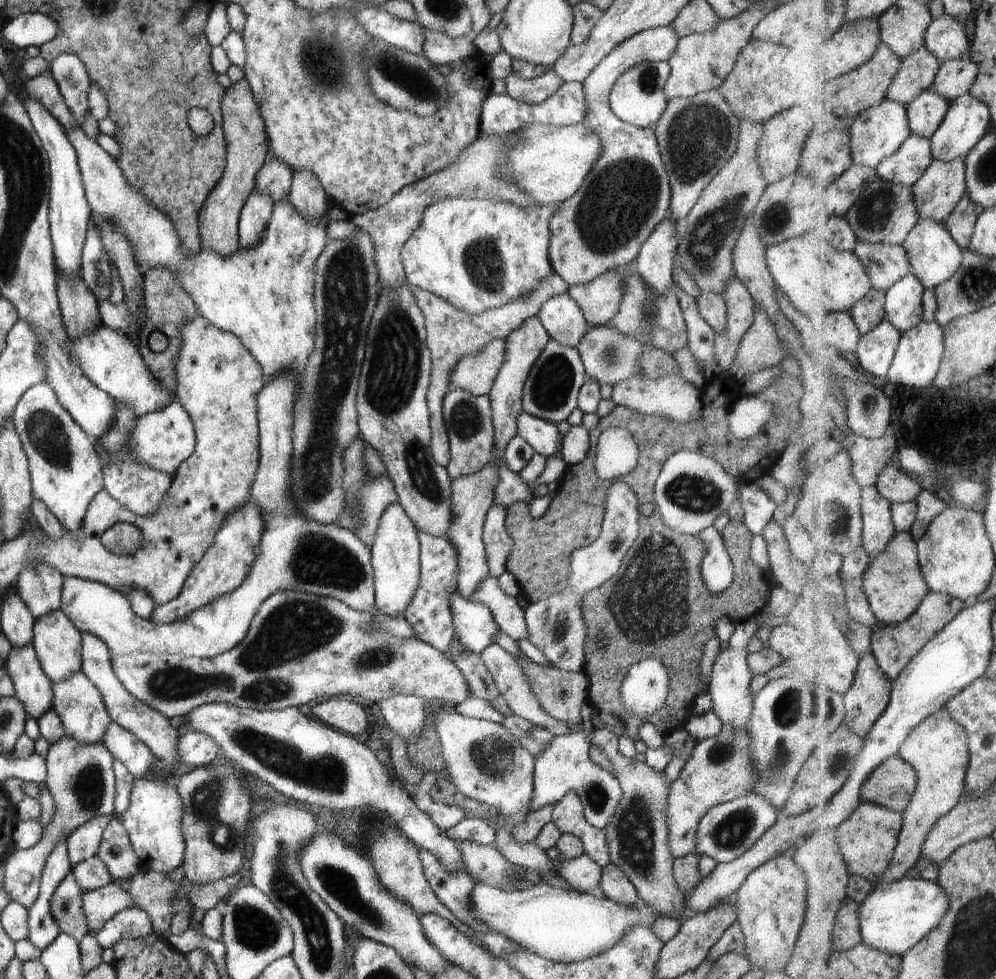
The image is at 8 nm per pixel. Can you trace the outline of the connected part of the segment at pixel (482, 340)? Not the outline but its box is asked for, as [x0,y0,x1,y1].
[411,272,569,467]

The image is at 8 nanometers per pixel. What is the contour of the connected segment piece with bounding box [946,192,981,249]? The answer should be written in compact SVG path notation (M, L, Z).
M968 192L946 222L949 231L963 249L968 249L971 246L980 212L980 206L973 200L971 193Z

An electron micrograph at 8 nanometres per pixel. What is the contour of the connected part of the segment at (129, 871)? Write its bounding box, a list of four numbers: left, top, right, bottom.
[97,816,142,882]

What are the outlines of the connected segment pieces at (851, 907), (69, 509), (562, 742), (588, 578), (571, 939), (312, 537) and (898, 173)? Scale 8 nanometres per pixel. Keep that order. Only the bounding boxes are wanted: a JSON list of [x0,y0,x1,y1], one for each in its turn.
[[834,896,863,952],[12,382,103,537],[529,700,623,830],[525,479,640,673],[469,882,659,963],[59,371,378,659],[878,135,933,189]]

